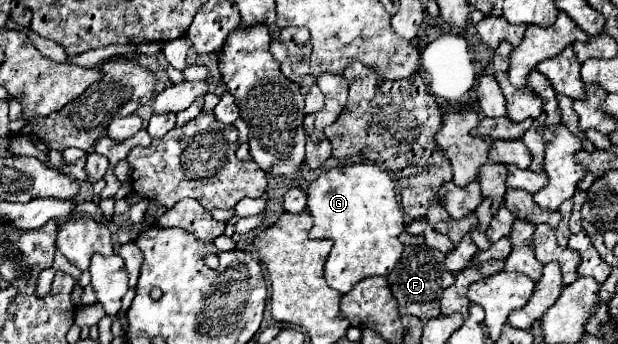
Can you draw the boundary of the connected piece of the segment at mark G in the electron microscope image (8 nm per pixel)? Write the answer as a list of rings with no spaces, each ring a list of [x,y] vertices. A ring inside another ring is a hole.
[[[348,165],[324,171],[310,187],[308,187],[308,213],[314,219],[314,227],[310,229],[310,239],[332,239],[334,247],[326,261],[326,281],[332,289],[340,293],[348,293],[358,281],[374,275],[390,275],[404,253],[404,245],[398,241],[398,235],[404,231],[404,215],[400,211],[396,189],[392,177],[382,171],[378,165]]]

